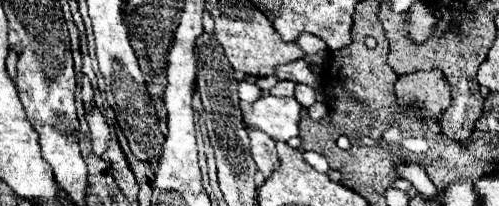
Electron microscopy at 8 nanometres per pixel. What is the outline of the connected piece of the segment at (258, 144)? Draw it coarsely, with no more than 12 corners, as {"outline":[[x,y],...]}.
{"outline":[[251,129],[251,155],[265,179],[279,167],[275,141]]}

